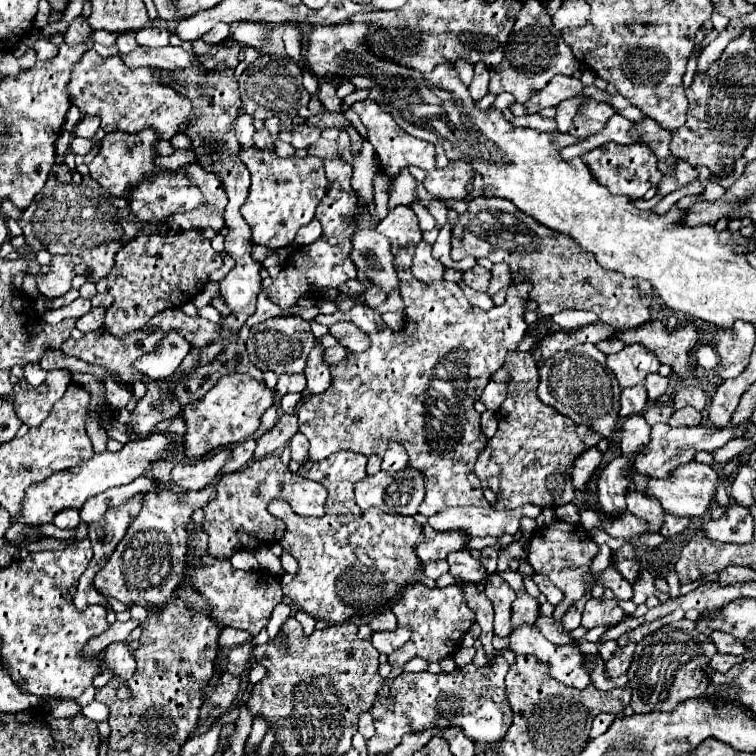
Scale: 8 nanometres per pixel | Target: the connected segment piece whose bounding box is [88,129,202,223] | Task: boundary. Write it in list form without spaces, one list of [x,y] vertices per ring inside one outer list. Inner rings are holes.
[[[144,129],[138,133],[106,133],[98,155],[88,165],[92,179],[98,181],[108,193],[128,199],[130,211],[140,223],[162,223],[176,213],[194,211],[202,203],[202,191],[194,185],[192,175],[182,169],[156,165],[156,159],[160,157],[156,153],[158,141],[160,137],[154,129]]]

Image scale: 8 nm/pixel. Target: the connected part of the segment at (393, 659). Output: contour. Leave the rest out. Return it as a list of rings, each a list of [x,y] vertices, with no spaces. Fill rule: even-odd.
[[[412,583],[404,595],[398,595],[392,611],[398,619],[400,627],[410,627],[412,637],[400,651],[394,651],[388,655],[388,663],[392,667],[402,667],[412,657],[422,657],[426,661],[442,661],[444,657],[454,655],[460,649],[462,637],[468,633],[468,629],[474,623],[474,611],[468,607],[464,599],[464,591],[458,585],[448,585],[444,589],[430,589],[422,583]]]

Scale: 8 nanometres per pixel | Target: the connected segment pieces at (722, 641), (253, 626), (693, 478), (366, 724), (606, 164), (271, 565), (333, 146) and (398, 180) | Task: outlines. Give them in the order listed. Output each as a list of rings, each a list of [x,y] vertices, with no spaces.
[[[712,631],[712,641],[718,647],[718,651],[722,653],[732,653],[732,655],[744,655],[744,643],[740,643],[738,639],[732,639],[732,635],[724,633],[724,631]]]
[[[208,553],[202,567],[196,569],[192,585],[212,603],[212,611],[222,625],[250,631],[250,635],[258,635],[266,627],[272,609],[282,601],[282,587],[276,577],[262,571],[236,571],[228,559],[214,559]]]
[[[692,461],[684,467],[678,467],[670,479],[652,479],[652,483],[648,483],[648,495],[660,499],[666,513],[692,519],[692,517],[702,517],[710,511],[718,485],[720,485],[720,475],[710,465]]]
[[[366,711],[364,715],[360,715],[360,723],[358,723],[358,731],[364,735],[364,739],[372,739],[374,737],[374,721],[372,715]]]
[[[610,141],[602,147],[596,147],[588,153],[584,153],[582,159],[590,165],[596,179],[600,179],[604,185],[608,185],[608,189],[612,193],[628,195],[632,199],[640,199],[650,187],[656,187],[664,177],[664,173],[658,169],[658,159],[656,159],[654,151],[642,143],[640,145],[620,145],[620,143]]]
[[[261,547],[254,555],[259,563],[259,568],[273,575],[283,575],[285,571],[282,568],[281,562],[276,559],[269,547]]]
[[[320,137],[318,143],[308,149],[308,153],[322,157],[322,159],[342,159],[342,155],[338,151],[338,141],[330,141],[330,139],[324,139],[324,137]]]
[[[404,167],[398,177],[392,177],[392,189],[390,189],[390,203],[388,209],[392,211],[398,205],[410,205],[418,201],[416,193],[416,179],[410,175],[408,167]]]

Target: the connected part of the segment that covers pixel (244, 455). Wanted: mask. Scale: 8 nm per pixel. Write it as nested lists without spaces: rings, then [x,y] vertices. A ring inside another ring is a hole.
[[[246,439],[244,443],[238,443],[234,449],[232,449],[232,459],[226,463],[224,471],[222,473],[234,473],[234,471],[240,471],[242,467],[246,467],[252,457],[254,457],[254,449],[256,449],[256,439]]]

